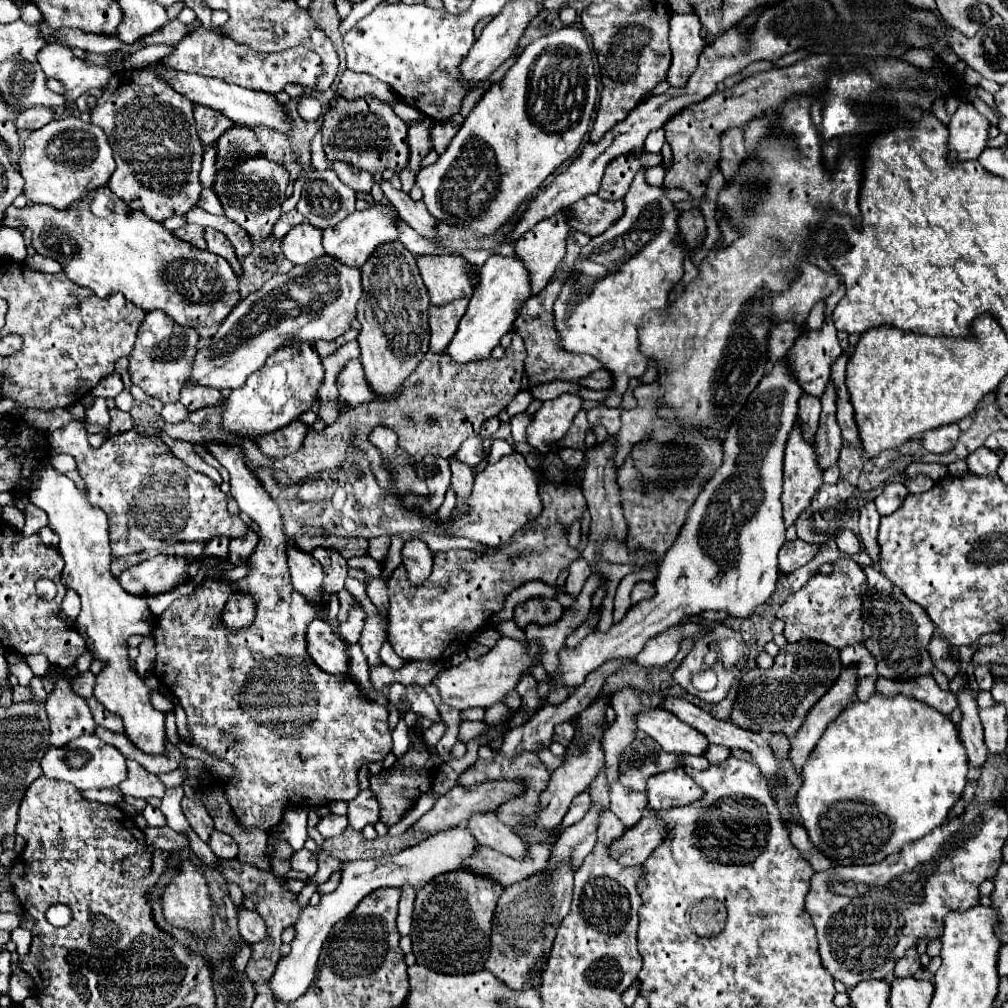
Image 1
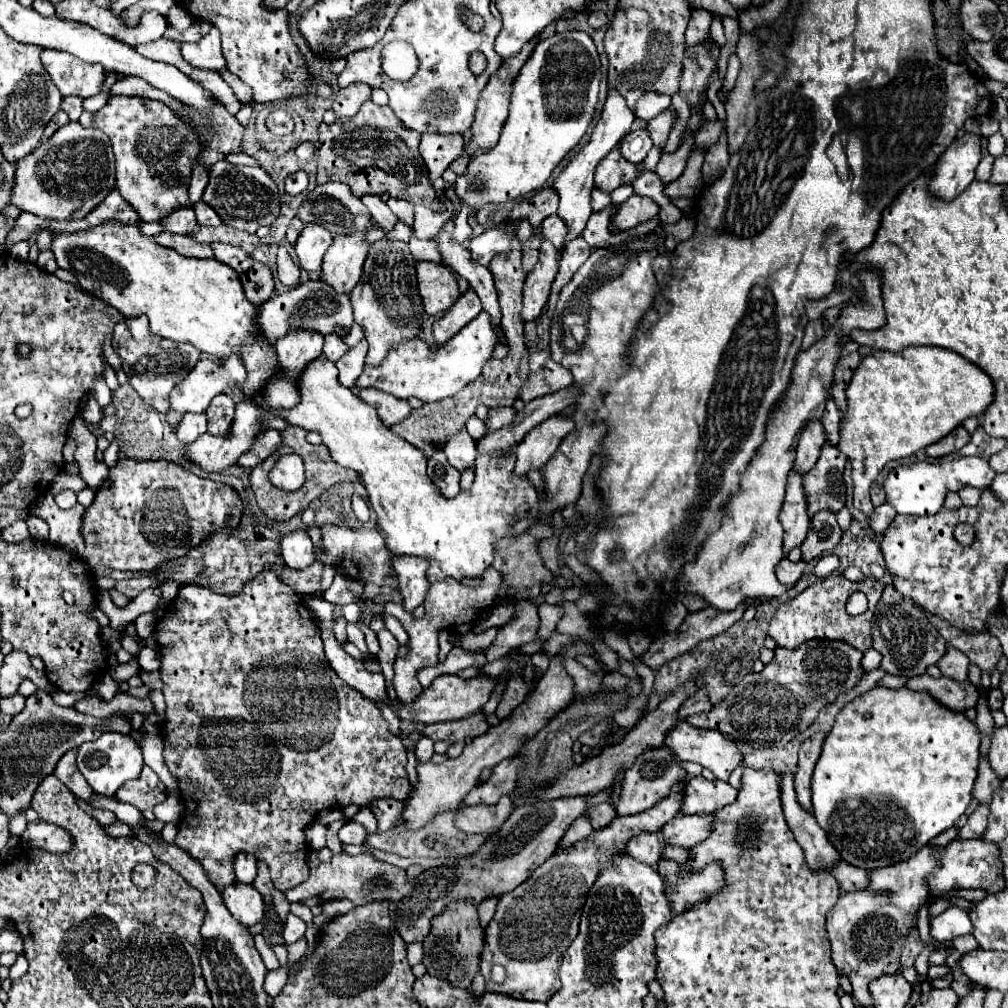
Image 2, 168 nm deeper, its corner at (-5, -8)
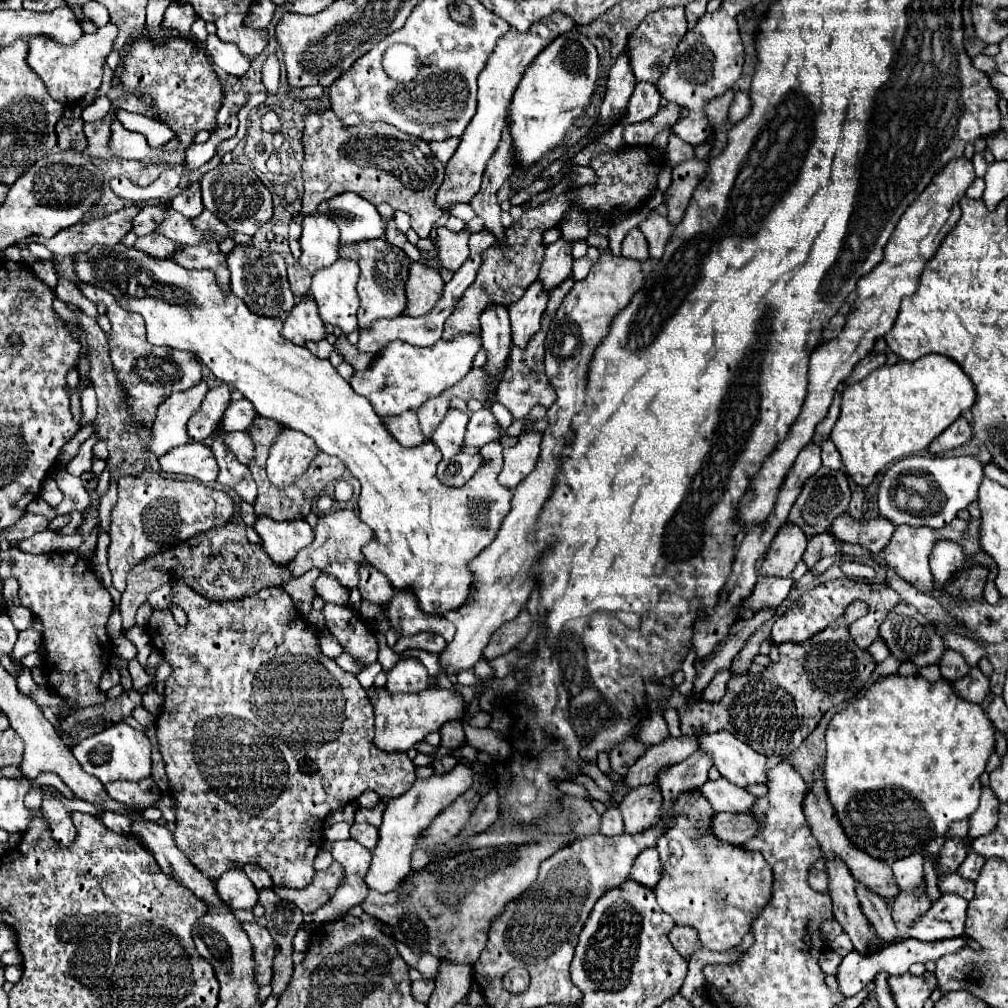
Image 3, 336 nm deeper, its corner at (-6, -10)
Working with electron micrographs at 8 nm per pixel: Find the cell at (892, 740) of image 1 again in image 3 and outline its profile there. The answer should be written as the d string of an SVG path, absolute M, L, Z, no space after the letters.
M888 675L882 677L880 681L876 681L862 699L858 699L856 703L848 705L846 709L842 709L840 713L836 713L828 725L826 731L826 763L824 763L824 785L826 785L826 793L828 799L836 811L836 817L846 833L846 837L856 845L856 849L886 861L886 863L894 863L902 857L908 857L912 853L924 853L926 845L940 837L942 833L948 831L950 823L960 821L960 819L968 819L974 809L978 807L978 799L980 799L980 775L986 769L986 761L990 757L990 753L994 751L994 729L988 721L988 717L984 715L984 711L980 709L980 705L964 701L960 697L954 695L954 691L950 689L950 681L940 679L936 683L930 683L926 679L922 679L920 675L914 677L902 677L902 675Z

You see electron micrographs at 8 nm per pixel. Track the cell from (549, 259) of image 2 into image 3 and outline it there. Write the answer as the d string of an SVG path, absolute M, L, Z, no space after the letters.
M536 279L524 293L524 297L508 305L512 321L512 345L524 349L528 339L540 329L540 319L548 303L548 291L542 287L542 281Z

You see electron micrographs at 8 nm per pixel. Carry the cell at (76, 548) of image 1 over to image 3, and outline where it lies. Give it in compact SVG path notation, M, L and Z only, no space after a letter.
M48 477L46 483L44 483L44 487L42 487L42 491L40 491L40 497L42 497L48 505L58 507L58 505L62 503L62 499L64 499L64 493L62 493L60 487L56 485L56 481L54 481L52 477Z

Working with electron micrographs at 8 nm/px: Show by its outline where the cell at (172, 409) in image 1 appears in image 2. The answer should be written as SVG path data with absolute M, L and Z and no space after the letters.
M187 413L185 419L179 423L175 435L181 443L189 445L193 443L199 435L203 435L207 431L207 419L205 413Z

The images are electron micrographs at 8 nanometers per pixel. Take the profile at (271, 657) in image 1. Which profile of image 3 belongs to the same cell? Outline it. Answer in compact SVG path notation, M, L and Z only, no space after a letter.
M178 575L174 579L176 583L172 583L172 601L174 605L184 609L188 623L178 625L170 611L154 611L148 623L148 635L152 639L152 645L162 653L164 661L172 667L170 677L164 681L164 707L160 711L160 719L156 721L156 739L160 753L170 753L168 781L176 807L176 843L182 853L212 881L218 881L218 877L222 877L222 873L230 869L240 869L246 863L256 863L270 873L276 887L302 889L310 885L314 877L312 861L322 849L322 825L326 815L348 803L354 803L364 791L376 791L386 799L404 795L416 781L416 765L404 751L388 753L374 745L374 711L366 697L366 691L352 673L346 673L334 663L334 659L322 655L314 627L296 611L290 595L286 595L282 587L262 589L260 593L244 597L242 601L210 601L184 585Z

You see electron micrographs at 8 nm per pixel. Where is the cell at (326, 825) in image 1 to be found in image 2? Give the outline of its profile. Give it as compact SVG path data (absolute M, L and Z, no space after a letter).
M355 821L345 823L345 825L341 827L341 831L339 831L339 839L341 839L343 843L351 843L351 845L363 845L363 843L365 843L365 835L367 835L365 827L361 827L361 825L355 823Z

